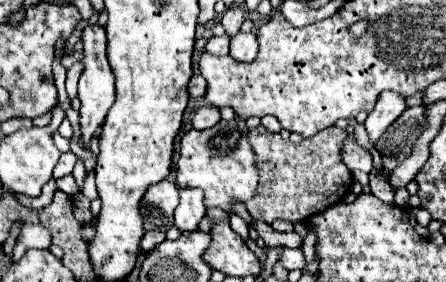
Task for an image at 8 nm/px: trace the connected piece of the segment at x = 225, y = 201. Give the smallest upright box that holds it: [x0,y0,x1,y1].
[176,118,258,214]

